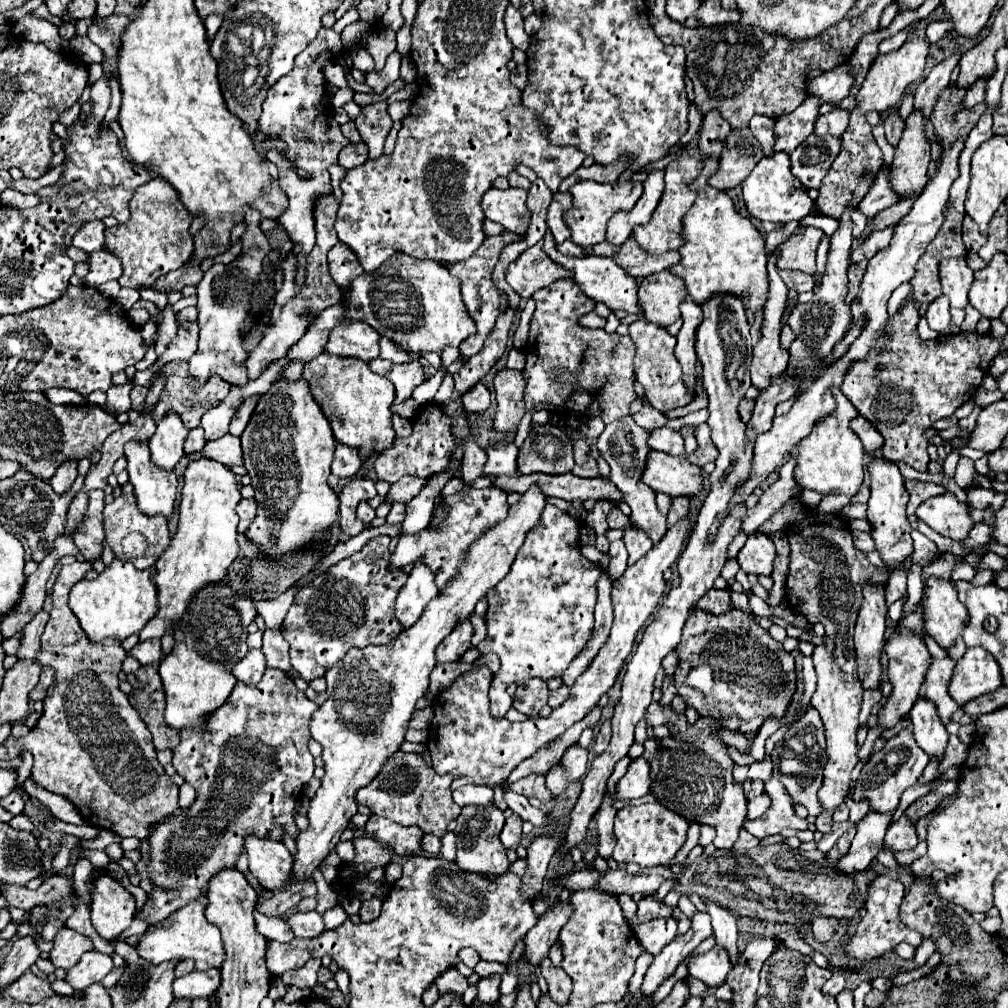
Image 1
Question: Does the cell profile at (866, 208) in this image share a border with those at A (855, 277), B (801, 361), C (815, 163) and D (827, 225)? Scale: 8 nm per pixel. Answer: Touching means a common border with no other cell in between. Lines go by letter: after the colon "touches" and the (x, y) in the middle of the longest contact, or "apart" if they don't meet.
A: apart
B: touches (867, 192)
C: apart
D: apart

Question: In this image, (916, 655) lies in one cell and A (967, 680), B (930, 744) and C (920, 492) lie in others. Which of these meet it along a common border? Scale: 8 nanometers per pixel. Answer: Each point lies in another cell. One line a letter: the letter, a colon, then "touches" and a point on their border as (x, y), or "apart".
A: apart
B: touches (911, 706)
C: apart

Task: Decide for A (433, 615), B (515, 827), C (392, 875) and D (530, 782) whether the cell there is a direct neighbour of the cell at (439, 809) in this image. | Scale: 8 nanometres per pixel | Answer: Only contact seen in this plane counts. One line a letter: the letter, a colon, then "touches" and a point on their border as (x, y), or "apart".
A: touches (374, 777)
B: apart
C: apart
D: apart

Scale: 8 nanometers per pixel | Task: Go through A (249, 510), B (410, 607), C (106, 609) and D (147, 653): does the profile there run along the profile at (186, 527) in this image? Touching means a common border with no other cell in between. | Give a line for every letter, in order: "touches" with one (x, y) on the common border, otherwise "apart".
A: touches (235, 509)
B: apart
C: touches (157, 600)
D: touches (149, 639)

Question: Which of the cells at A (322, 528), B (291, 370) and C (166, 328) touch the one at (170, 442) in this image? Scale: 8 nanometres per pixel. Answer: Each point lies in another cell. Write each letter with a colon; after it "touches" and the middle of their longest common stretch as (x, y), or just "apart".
A: apart
B: apart
C: apart

